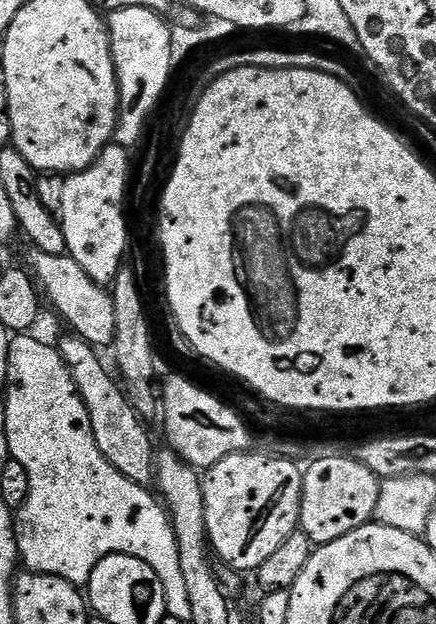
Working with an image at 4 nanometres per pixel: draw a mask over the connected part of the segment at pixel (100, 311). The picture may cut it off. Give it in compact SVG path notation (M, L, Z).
M34 250L27 264L34 280L43 288L44 298L70 323L72 330L98 349L108 348L115 337L115 305L113 296L96 283L68 254L52 255Z

